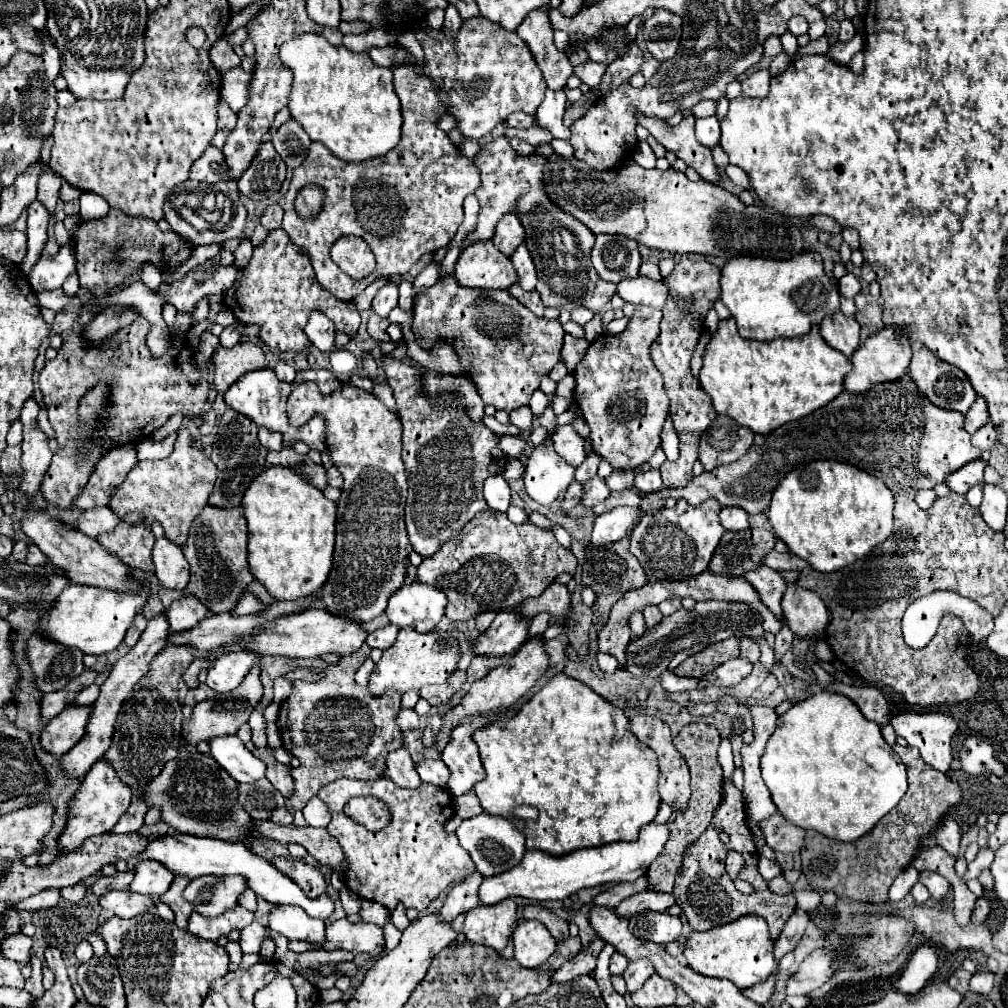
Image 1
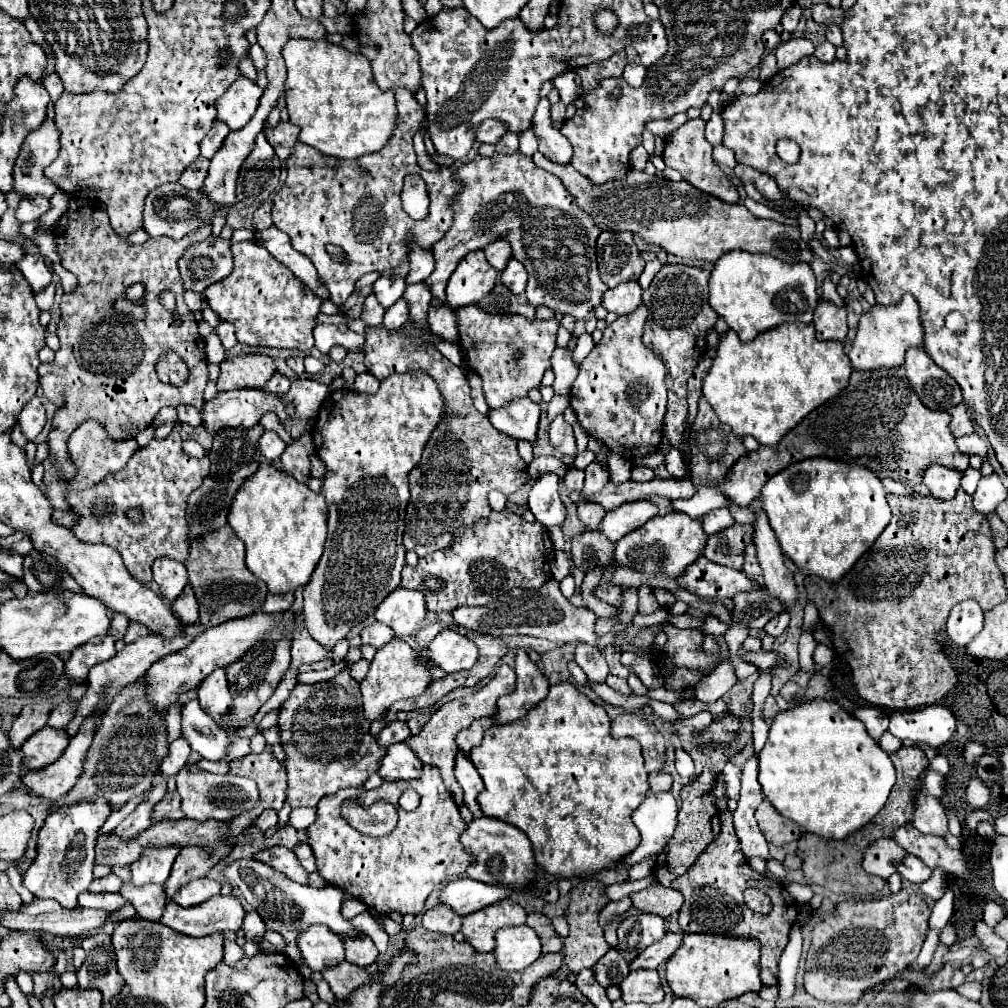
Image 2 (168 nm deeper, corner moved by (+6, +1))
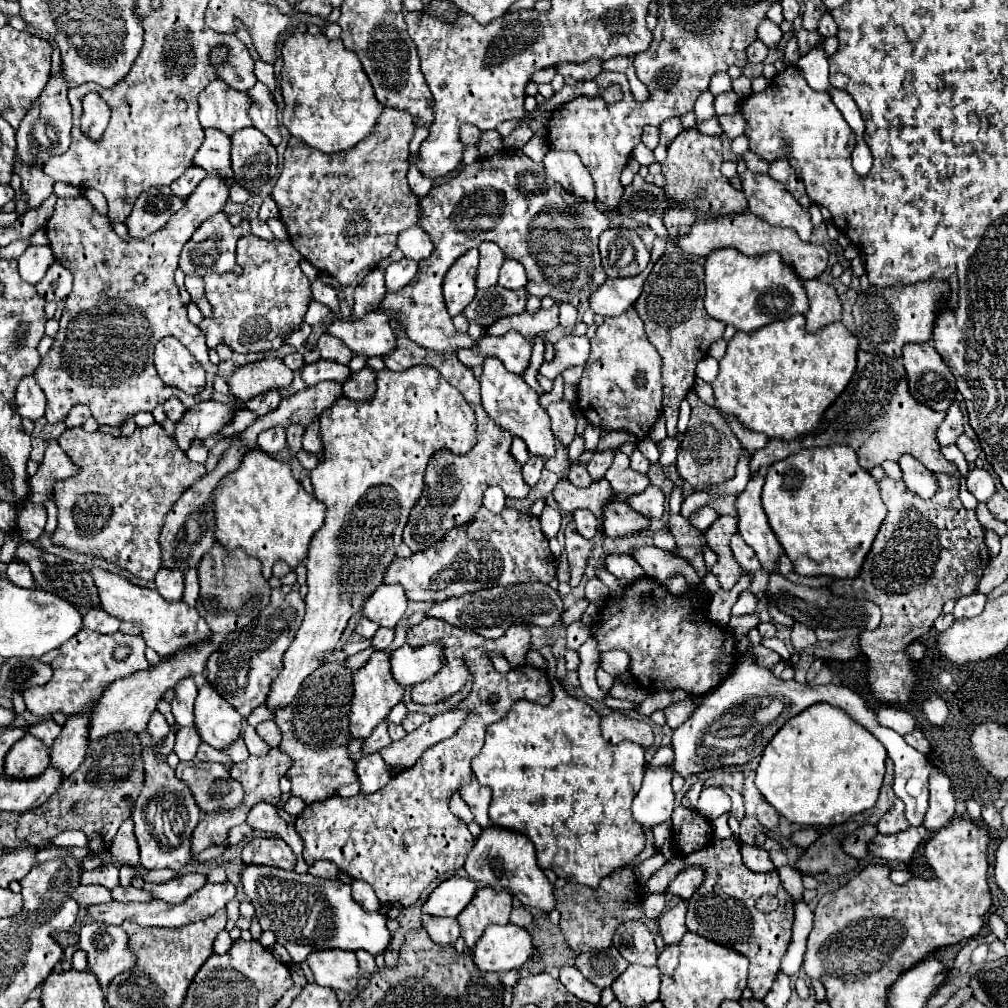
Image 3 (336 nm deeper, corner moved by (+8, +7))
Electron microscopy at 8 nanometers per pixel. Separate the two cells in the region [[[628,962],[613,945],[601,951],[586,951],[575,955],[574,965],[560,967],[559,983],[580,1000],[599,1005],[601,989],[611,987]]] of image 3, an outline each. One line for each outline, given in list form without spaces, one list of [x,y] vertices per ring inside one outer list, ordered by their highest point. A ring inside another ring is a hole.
[[[612,945],[605,950],[576,954],[573,966],[594,986],[606,989],[611,987],[615,978],[618,978],[629,965],[618,949]]]
[[[561,966],[557,980],[565,986],[567,992],[580,1000],[599,1005],[601,988],[597,988],[588,979],[584,978],[575,966]]]

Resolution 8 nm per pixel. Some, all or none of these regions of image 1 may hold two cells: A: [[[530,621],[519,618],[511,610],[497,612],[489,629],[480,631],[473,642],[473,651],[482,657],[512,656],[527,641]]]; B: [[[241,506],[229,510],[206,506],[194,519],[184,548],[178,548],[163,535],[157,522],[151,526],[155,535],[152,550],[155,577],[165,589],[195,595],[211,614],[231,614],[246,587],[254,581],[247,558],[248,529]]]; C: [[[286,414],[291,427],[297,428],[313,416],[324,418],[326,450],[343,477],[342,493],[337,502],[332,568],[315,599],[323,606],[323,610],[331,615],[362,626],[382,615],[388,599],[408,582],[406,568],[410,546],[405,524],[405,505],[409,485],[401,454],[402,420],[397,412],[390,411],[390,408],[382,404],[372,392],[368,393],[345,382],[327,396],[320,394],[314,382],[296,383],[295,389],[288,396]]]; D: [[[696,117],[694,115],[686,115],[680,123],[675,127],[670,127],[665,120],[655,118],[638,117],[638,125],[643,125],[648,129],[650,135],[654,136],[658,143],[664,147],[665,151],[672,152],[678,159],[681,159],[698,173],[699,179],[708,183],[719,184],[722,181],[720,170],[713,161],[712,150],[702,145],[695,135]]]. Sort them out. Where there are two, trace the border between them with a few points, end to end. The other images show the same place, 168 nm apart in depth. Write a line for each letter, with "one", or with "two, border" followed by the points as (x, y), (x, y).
A: one
B: two, border (183, 548), (182, 553), (188, 564), (189, 574), (185, 590)
C: one
D: one

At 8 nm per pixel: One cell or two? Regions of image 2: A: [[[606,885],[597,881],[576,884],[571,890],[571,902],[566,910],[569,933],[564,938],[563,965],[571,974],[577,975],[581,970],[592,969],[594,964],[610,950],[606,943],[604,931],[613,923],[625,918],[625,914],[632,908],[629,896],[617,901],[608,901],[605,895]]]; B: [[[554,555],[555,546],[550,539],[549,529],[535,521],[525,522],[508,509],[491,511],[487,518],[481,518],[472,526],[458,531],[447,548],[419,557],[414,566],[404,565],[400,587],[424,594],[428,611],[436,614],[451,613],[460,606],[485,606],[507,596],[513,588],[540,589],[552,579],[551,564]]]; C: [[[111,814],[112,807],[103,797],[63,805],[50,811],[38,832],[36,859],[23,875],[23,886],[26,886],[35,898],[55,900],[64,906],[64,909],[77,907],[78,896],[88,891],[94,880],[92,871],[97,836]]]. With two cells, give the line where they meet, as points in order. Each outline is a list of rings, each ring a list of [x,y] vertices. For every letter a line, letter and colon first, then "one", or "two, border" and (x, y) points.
A: two, border (608, 901), (597, 914), (598, 924), (603, 931)
B: one
C: one

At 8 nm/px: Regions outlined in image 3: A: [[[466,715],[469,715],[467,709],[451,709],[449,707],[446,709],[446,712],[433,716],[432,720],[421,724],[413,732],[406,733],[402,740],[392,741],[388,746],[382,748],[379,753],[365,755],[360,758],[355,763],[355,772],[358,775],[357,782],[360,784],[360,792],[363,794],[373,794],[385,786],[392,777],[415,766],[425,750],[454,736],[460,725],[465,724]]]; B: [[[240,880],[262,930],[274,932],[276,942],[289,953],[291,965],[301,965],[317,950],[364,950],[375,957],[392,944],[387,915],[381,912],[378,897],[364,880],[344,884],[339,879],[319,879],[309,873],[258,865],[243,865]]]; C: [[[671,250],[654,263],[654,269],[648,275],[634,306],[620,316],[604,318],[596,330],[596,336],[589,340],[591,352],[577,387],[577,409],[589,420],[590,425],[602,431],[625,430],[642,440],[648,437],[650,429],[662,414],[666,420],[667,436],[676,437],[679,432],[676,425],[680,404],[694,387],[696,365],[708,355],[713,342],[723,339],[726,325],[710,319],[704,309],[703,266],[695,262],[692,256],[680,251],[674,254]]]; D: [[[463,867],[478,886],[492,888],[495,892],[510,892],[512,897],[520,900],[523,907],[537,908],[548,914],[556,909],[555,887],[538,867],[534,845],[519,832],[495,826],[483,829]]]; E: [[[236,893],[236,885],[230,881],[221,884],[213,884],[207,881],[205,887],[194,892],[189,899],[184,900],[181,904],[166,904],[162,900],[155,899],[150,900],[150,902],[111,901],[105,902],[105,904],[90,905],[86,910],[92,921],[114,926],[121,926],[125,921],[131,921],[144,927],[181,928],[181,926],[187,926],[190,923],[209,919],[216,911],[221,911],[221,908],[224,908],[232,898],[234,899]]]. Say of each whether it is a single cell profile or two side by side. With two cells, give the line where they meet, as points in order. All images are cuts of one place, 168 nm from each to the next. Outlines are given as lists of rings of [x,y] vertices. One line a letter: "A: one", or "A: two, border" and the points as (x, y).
A: two, border (379, 752), (385, 765), (395, 774)
B: two, border (351, 884), (351, 895), (359, 903), (368, 910), (379, 909)
C: two, border (633, 306), (643, 324), (647, 338), (660, 357), (661, 413)
D: one
E: one

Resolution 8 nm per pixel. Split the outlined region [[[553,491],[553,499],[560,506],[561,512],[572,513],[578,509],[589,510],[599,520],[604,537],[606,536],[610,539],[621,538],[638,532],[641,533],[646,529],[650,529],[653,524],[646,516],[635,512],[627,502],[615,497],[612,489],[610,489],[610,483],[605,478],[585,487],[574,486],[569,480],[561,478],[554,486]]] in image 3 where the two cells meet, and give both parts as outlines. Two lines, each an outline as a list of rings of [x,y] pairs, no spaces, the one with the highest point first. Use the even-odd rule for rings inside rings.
[[[561,478],[553,491],[553,499],[560,506],[561,512],[572,513],[578,509],[586,509],[596,515],[600,524],[603,523],[602,509],[615,497],[605,478],[585,487],[574,486],[569,480]]]
[[[617,497],[606,503],[602,509],[602,517],[602,533],[610,539],[641,533],[650,529],[653,524],[646,516],[635,512],[627,502]]]

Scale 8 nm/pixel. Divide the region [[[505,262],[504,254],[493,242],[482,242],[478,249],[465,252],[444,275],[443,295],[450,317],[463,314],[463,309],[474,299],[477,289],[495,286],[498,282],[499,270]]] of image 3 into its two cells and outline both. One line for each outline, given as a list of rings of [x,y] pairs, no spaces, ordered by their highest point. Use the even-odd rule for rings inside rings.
[[[482,242],[478,246],[478,250],[479,264],[476,276],[476,289],[497,285],[500,267],[505,262],[502,250],[493,242]]]
[[[479,250],[465,252],[444,275],[443,295],[450,317],[463,314],[463,309],[476,295]]]

